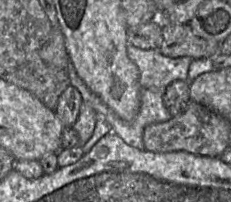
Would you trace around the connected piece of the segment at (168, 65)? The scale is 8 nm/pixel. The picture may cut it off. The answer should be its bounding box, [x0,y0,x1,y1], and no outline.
[127,43,190,89]

